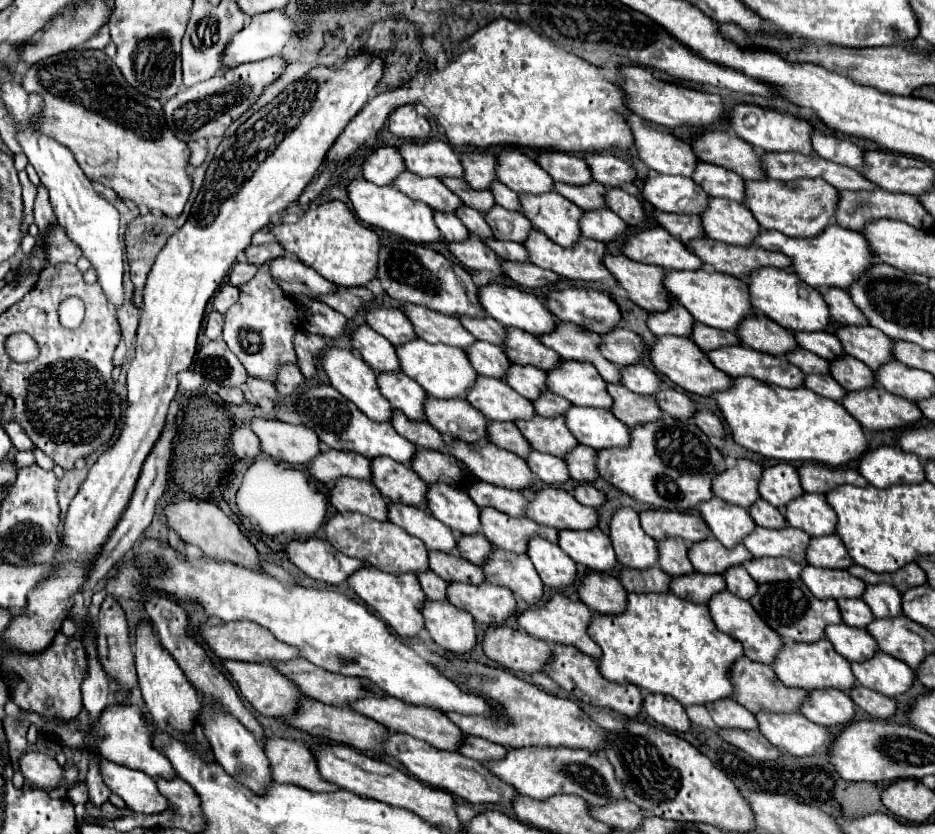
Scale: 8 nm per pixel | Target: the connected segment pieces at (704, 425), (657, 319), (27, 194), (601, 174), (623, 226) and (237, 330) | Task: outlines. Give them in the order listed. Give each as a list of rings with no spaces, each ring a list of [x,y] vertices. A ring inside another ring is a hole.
[[[698,410],[698,412],[694,414],[694,422],[696,422],[698,428],[700,428],[704,434],[708,434],[708,436],[714,436],[714,438],[724,438],[724,436],[726,436],[726,430],[724,430],[722,420],[720,420],[716,414],[712,414],[712,412],[702,412],[702,410]]]
[[[670,300],[670,310],[650,314],[650,318],[648,318],[648,326],[656,336],[666,336],[666,334],[692,336],[694,324],[696,324],[696,320],[678,300],[674,300],[674,306]]]
[[[25,170],[18,172],[18,178],[22,186],[22,197],[24,200],[24,230],[34,222],[33,205],[37,194],[37,188],[31,183]]]
[[[602,152],[596,156],[584,156],[584,160],[590,166],[594,180],[604,184],[606,188],[620,188],[622,184],[636,180],[636,170],[630,164],[626,164],[622,158],[610,152]]]
[[[602,208],[600,212],[586,212],[580,224],[580,230],[586,238],[600,242],[614,242],[628,232],[628,224],[620,220],[610,208]]]
[[[262,264],[258,274],[248,284],[240,286],[240,300],[224,314],[224,320],[224,342],[236,352],[250,376],[276,382],[278,366],[298,366],[294,336],[300,330],[302,320],[298,318],[296,302],[276,284],[268,264]]]

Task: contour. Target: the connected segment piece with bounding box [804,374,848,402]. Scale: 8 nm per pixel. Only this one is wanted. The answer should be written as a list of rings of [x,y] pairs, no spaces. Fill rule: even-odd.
[[[810,374],[806,376],[806,388],[814,390],[816,394],[824,396],[824,398],[832,398],[836,402],[840,402],[848,392],[832,378],[832,376],[816,376],[816,374]]]

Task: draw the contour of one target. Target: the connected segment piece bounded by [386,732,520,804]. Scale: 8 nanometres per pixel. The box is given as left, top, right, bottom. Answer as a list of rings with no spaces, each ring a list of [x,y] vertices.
[[[392,732],[386,740],[386,754],[400,760],[422,782],[426,782],[434,788],[442,788],[450,794],[456,794],[456,796],[468,800],[470,804],[508,804],[516,796],[520,796],[516,788],[498,780],[488,770],[488,766],[484,766],[484,764],[480,764],[472,758],[460,756],[458,752],[444,752],[444,750],[432,748],[430,744],[426,744],[422,740],[416,740],[412,736],[406,736],[406,734]]]

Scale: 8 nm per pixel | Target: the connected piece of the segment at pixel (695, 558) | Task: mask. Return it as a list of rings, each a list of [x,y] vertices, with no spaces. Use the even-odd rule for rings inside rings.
[[[714,538],[692,544],[688,556],[690,556],[696,572],[700,572],[700,574],[724,574],[728,568],[742,566],[744,562],[754,558],[744,548],[744,544],[738,544],[736,548],[724,548]]]

